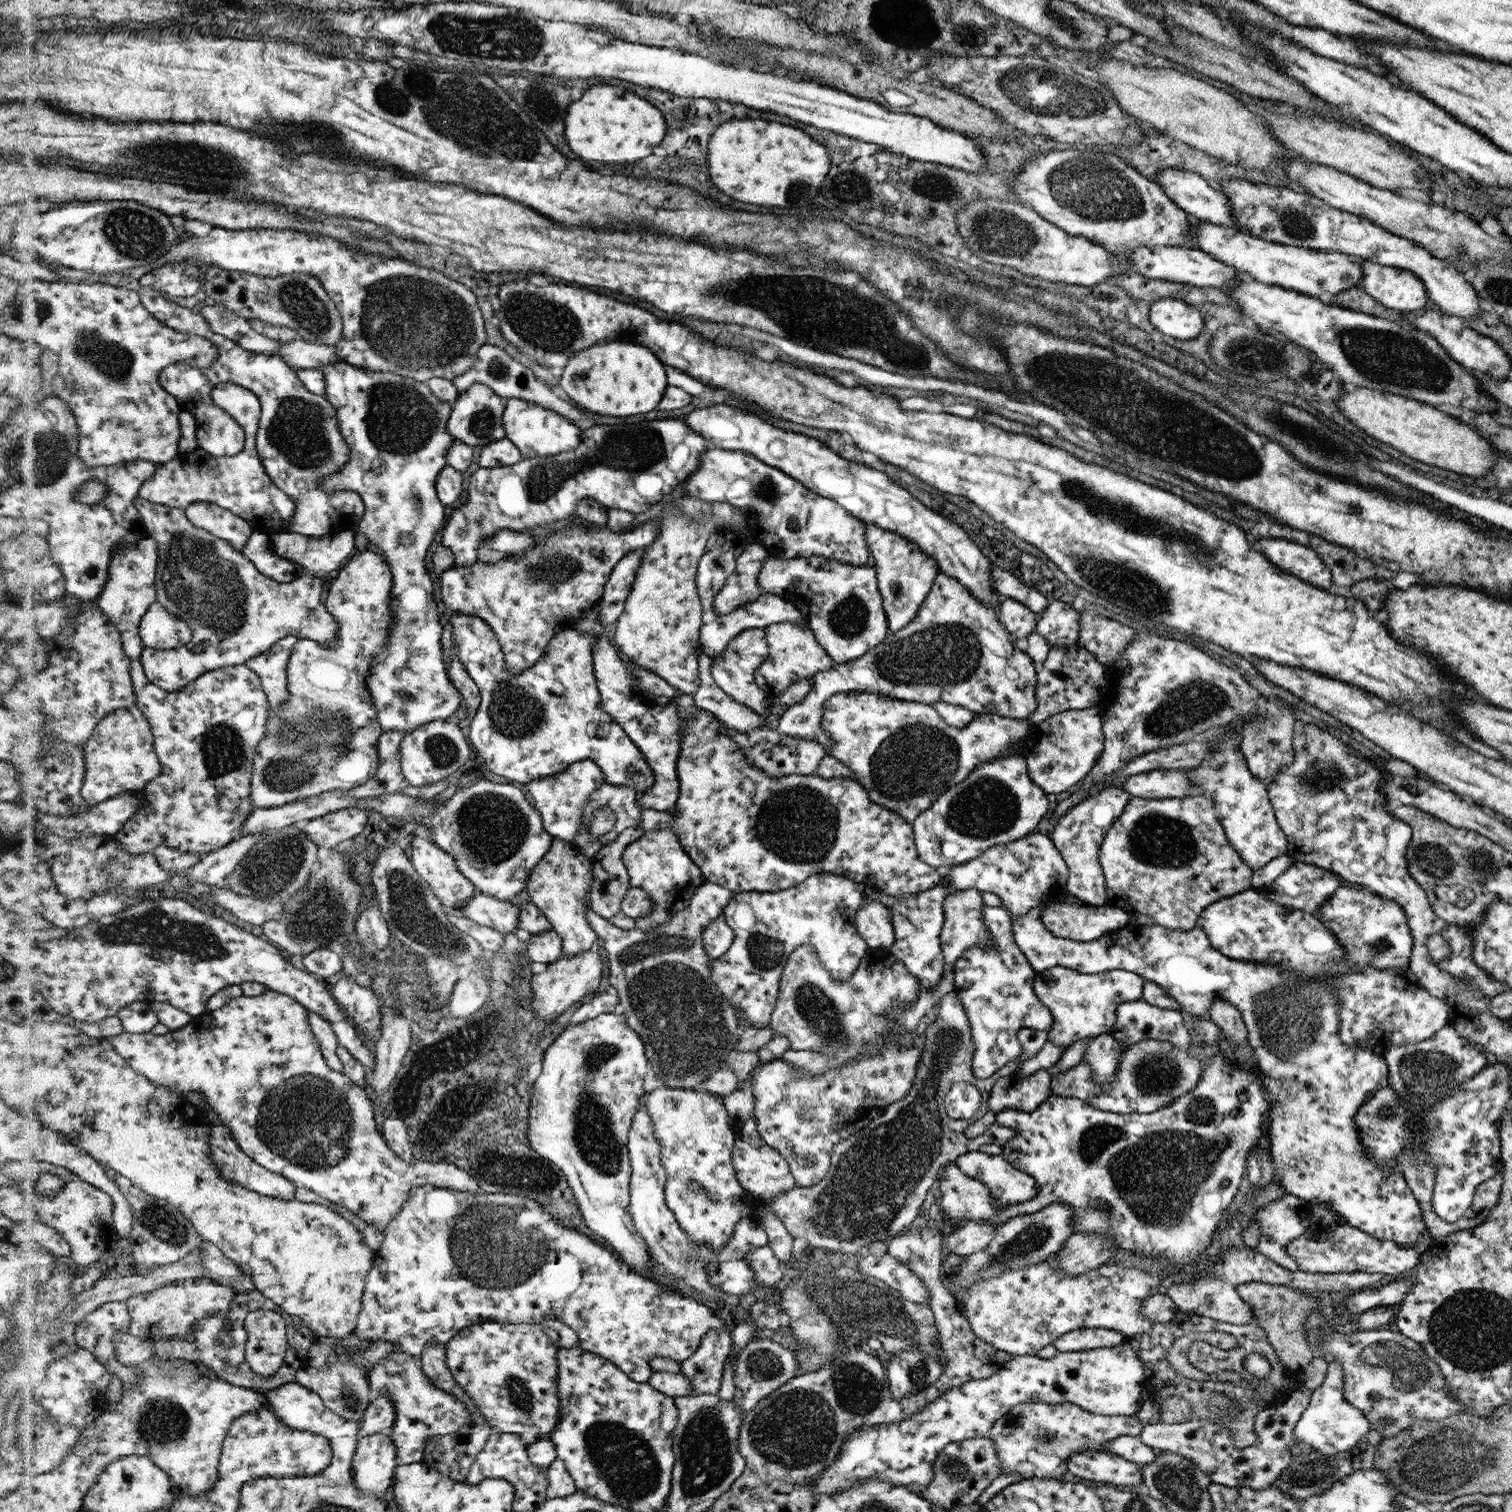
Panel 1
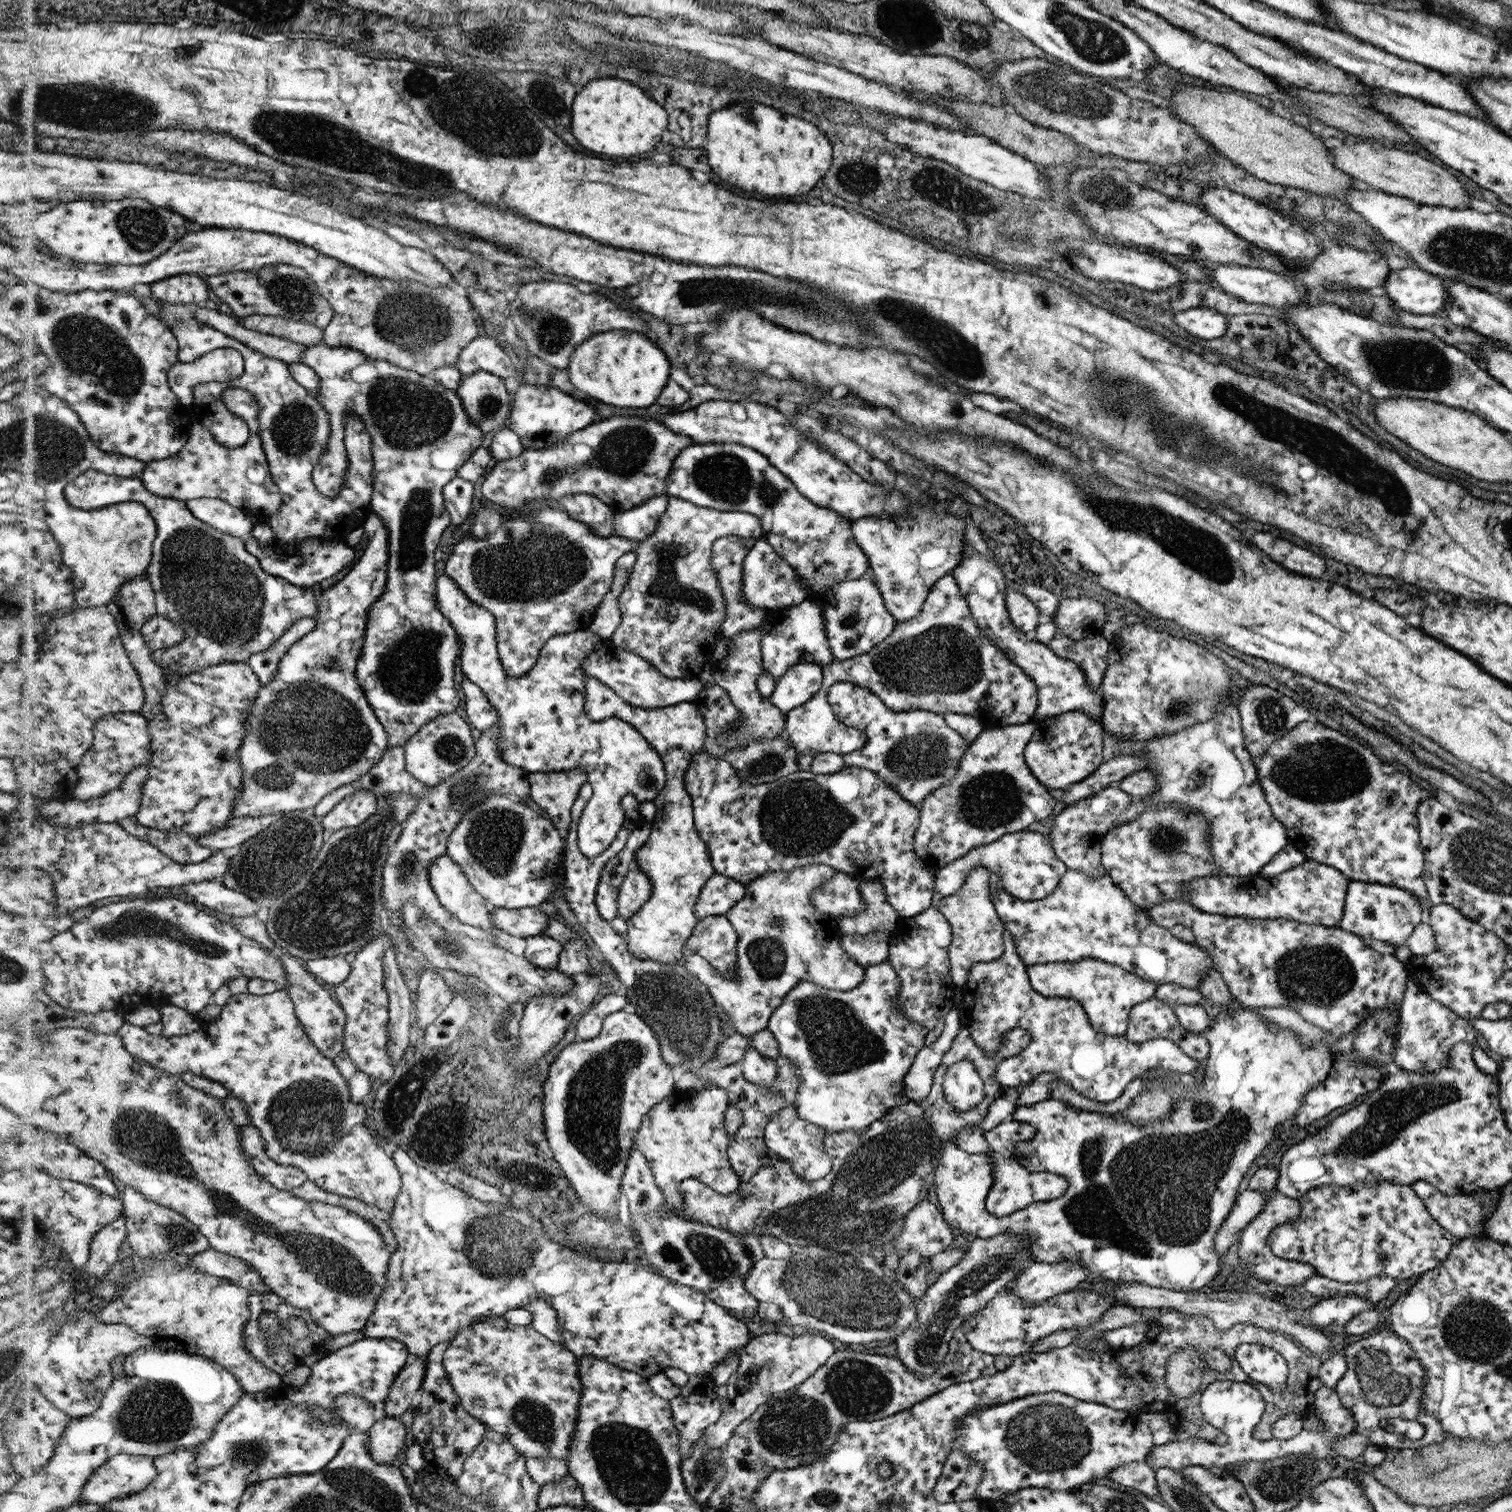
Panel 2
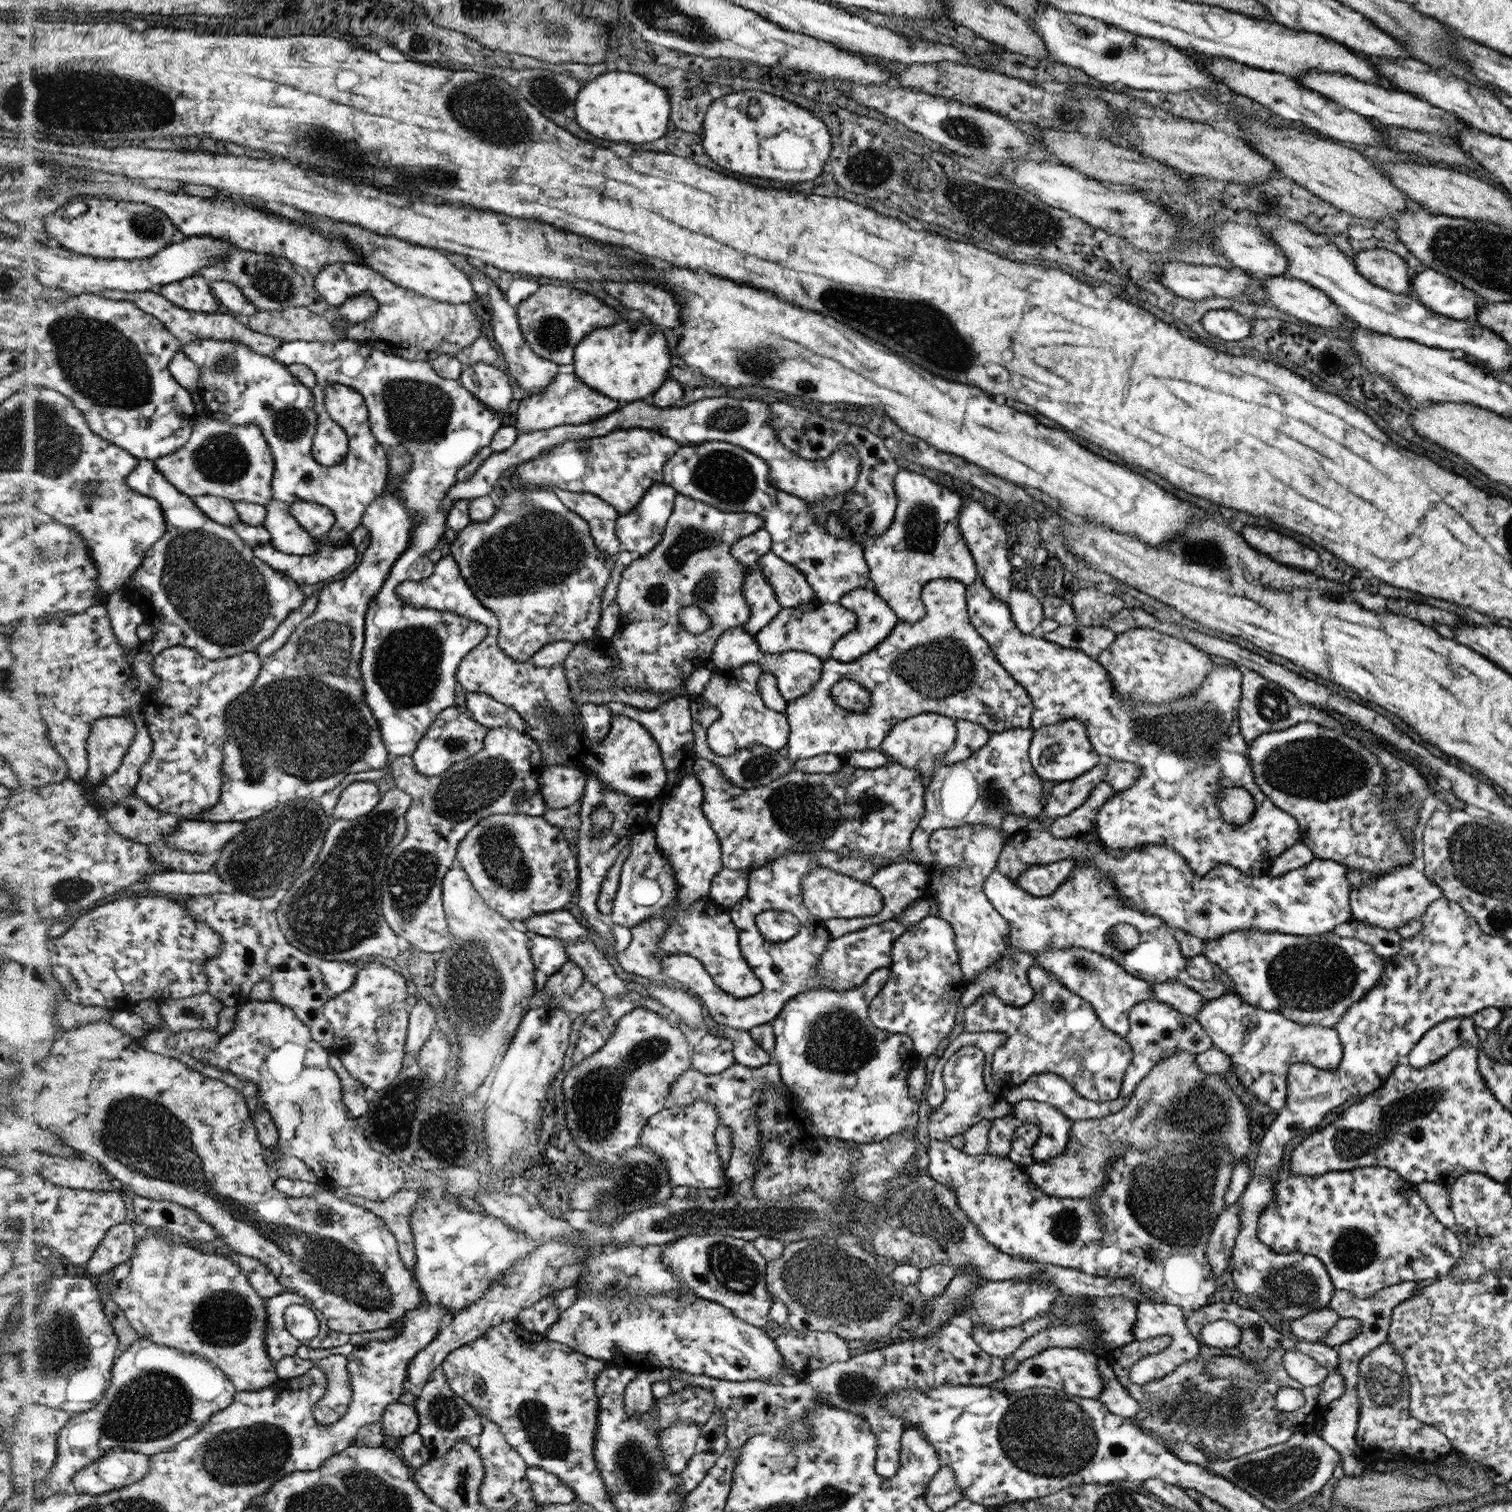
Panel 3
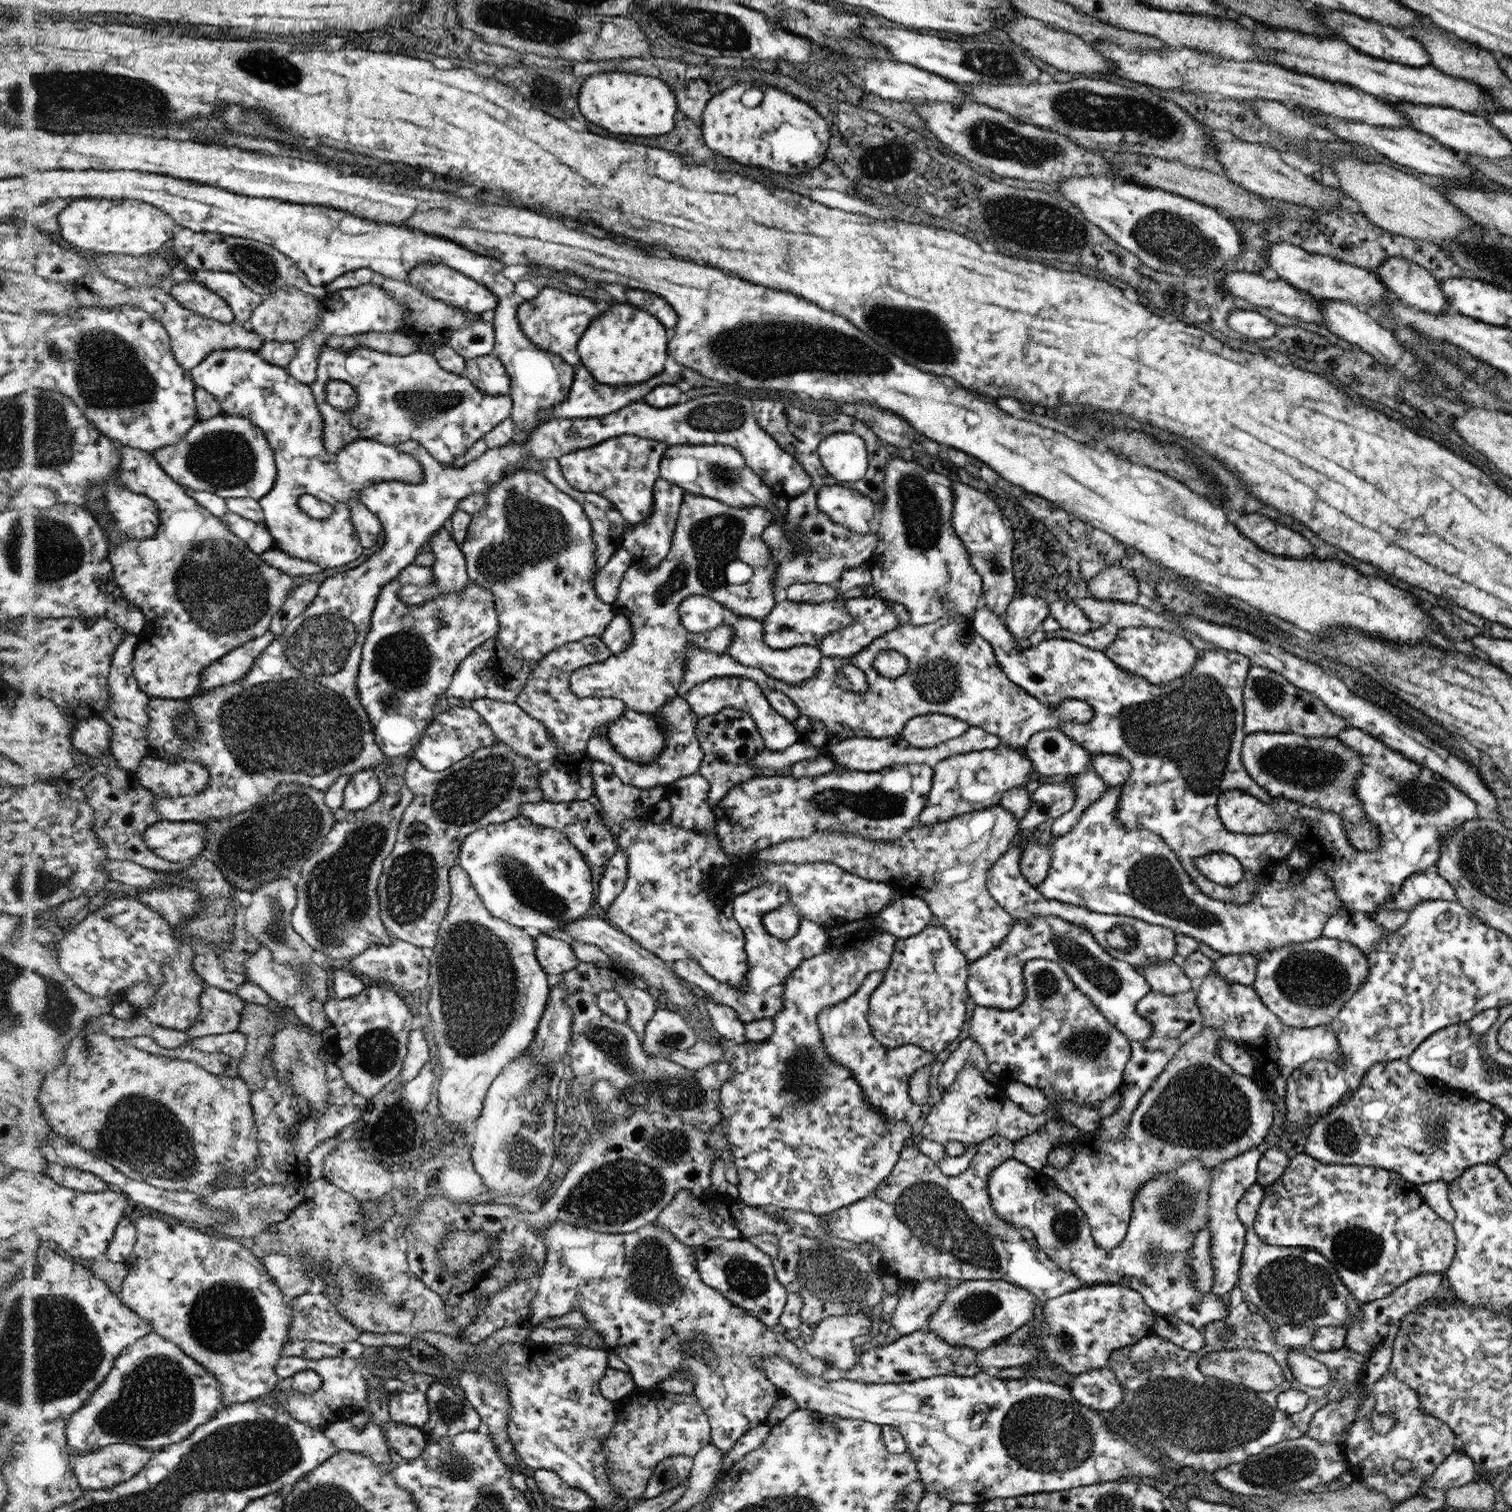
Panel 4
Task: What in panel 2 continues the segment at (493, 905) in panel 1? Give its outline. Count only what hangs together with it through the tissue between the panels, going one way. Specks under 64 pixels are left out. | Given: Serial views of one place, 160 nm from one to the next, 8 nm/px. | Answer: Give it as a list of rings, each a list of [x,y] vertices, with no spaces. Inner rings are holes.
[[[492,907],[489,915],[494,927],[500,932],[525,939],[541,935],[546,930],[547,921],[550,919],[539,907],[513,910]]]

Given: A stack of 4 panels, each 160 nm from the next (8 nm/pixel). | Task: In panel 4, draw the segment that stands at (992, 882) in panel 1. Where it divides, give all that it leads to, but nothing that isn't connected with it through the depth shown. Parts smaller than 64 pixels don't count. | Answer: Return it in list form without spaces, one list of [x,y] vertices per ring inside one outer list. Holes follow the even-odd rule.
[[[1118,784],[1117,786],[1107,786],[1106,790],[1098,800],[1091,803],[1086,810],[1082,812],[1082,816],[1078,820],[1078,823],[1069,832],[1066,832],[1061,836],[1052,837],[1050,844],[1053,849],[1049,872],[1047,872],[1046,877],[1038,885],[1034,885],[1043,896],[1050,898],[1051,900],[1063,901],[1064,903],[1083,907],[1101,914],[1138,917],[1139,920],[1147,921],[1147,924],[1155,924],[1170,928],[1175,934],[1185,935],[1194,938],[1196,941],[1203,942],[1203,944],[1207,944],[1211,950],[1215,950],[1215,952],[1219,952],[1221,955],[1239,953],[1255,954],[1263,951],[1273,951],[1279,947],[1288,945],[1289,943],[1305,943],[1310,940],[1318,939],[1322,936],[1323,924],[1329,920],[1330,914],[1335,914],[1340,908],[1344,907],[1344,904],[1336,898],[1336,892],[1332,887],[1330,878],[1324,872],[1321,872],[1319,868],[1313,868],[1312,866],[1306,867],[1304,877],[1300,880],[1300,883],[1297,883],[1296,885],[1293,883],[1280,883],[1273,878],[1270,881],[1267,881],[1267,884],[1259,885],[1254,890],[1254,895],[1250,898],[1250,903],[1247,903],[1246,905],[1236,905],[1233,903],[1226,903],[1219,899],[1212,899],[1190,879],[1189,874],[1182,868],[1182,864],[1178,860],[1177,854],[1170,849],[1162,837],[1157,836],[1155,833],[1149,832],[1148,830],[1143,830],[1142,828],[1126,830],[1125,828],[1122,828],[1122,824],[1118,824],[1117,816],[1114,816],[1114,814],[1118,811],[1118,804],[1121,803],[1121,792],[1122,784]],[[1213,852],[1193,858],[1193,867],[1204,879],[1221,886],[1235,886],[1242,880],[1242,870],[1237,859],[1225,852]]]

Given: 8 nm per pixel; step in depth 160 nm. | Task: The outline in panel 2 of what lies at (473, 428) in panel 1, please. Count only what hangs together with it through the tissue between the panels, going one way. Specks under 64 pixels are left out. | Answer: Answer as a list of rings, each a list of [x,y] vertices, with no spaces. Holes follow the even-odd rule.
[[[478,370],[463,377],[459,387],[454,392],[461,399],[470,420],[474,421],[474,424],[477,424],[483,433],[500,430],[499,426],[503,424],[503,420],[507,418],[507,412],[509,412],[509,396],[503,388],[503,378],[494,373]]]

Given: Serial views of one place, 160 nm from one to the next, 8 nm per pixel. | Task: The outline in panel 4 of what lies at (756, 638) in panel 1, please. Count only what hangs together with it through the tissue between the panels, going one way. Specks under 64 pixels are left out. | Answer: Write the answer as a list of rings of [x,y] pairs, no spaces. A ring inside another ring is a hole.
[[[720,676],[714,679],[707,679],[705,682],[688,690],[688,693],[682,699],[686,700],[686,703],[690,705],[690,708],[697,714],[698,718],[715,714],[723,709],[746,712],[753,719],[764,748],[769,750],[783,750],[790,747],[797,739],[797,732],[795,732],[791,722],[774,711],[772,705],[766,699],[765,693],[751,678]]]

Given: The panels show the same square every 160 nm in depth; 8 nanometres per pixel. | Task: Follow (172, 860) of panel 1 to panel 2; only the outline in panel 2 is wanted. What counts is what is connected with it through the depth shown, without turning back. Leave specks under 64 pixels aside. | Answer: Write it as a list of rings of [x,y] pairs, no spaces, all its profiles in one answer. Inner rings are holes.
[[[136,816],[121,820],[119,824],[131,834],[148,840],[157,848],[162,849],[168,857],[178,861],[178,864],[197,864],[211,858],[216,853],[212,848],[200,845],[191,834],[155,830],[139,824]]]

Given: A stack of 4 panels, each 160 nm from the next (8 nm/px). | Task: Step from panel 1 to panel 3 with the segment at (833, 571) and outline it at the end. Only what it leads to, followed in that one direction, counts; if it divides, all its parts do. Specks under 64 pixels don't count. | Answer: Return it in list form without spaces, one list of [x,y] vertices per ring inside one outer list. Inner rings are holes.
[[[855,588],[855,591],[847,592],[838,604],[851,610],[851,612],[855,612],[858,623],[851,632],[843,635],[834,644],[833,650],[830,652],[831,660],[852,662],[859,659],[859,656],[866,655],[872,648],[877,647],[899,624],[899,618],[894,610],[883,601],[883,598],[878,596],[878,593],[871,590]]]

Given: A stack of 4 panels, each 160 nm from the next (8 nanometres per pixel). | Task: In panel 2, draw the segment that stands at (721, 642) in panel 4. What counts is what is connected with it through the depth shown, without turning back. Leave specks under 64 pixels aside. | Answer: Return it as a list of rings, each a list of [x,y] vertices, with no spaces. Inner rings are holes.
[[[671,497],[667,516],[661,516],[655,532],[635,547],[634,568],[618,599],[620,624],[609,638],[615,648],[641,657],[663,676],[698,678],[722,637],[725,599],[717,587],[709,555],[712,542],[727,535],[756,539],[763,535],[762,526],[747,512],[721,512]]]

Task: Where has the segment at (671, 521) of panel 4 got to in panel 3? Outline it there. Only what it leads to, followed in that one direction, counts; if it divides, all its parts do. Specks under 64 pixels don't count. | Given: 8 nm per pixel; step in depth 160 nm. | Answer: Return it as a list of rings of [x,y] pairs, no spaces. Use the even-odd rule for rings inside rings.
[[[663,482],[652,484],[642,496],[642,500],[625,514],[619,514],[615,524],[616,536],[621,544],[621,550],[636,552],[638,556],[645,555],[662,540],[662,532],[667,518],[671,514],[673,501],[678,491]]]

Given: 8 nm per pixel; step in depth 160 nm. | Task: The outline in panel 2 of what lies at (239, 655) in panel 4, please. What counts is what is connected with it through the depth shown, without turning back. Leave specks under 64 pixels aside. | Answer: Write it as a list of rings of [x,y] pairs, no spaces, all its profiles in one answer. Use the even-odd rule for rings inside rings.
[[[147,572],[123,584],[108,608],[115,616],[125,649],[141,676],[143,688],[146,689],[146,703],[141,713],[147,717],[154,755],[147,782],[143,787],[142,805],[136,814],[138,823],[163,832],[186,832],[194,838],[225,828],[234,817],[236,800],[242,796],[244,768],[240,750],[247,737],[247,714],[263,687],[258,673],[248,662],[236,661],[199,669],[186,676],[166,674],[167,667],[155,661],[154,652],[150,650],[150,645],[146,643],[141,632],[144,620],[157,614],[155,590]]]

